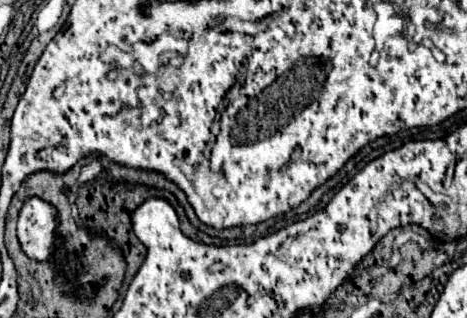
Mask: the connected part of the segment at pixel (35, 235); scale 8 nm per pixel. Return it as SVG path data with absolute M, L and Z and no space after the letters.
M27 199L23 209L19 211L17 223L17 237L23 251L37 261L49 259L59 241L53 235L53 229L55 209L41 199Z

